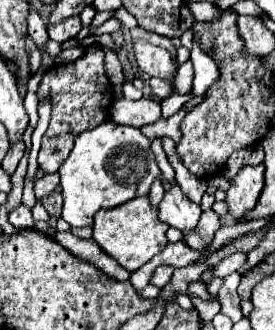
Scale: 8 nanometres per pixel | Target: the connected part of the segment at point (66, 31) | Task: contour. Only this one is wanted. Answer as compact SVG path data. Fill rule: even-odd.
M72 16L68 20L62 20L60 24L52 24L52 28L48 28L48 34L50 34L50 40L54 42L66 42L70 38L76 38L80 28L82 28L80 16Z

